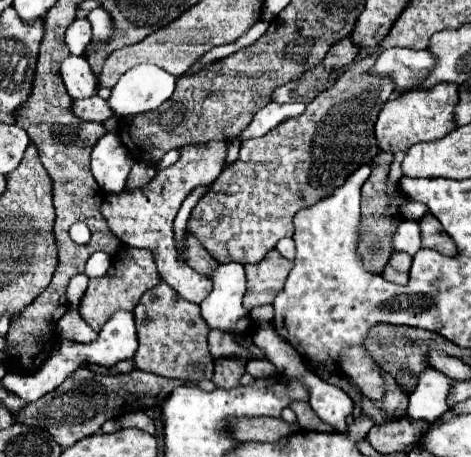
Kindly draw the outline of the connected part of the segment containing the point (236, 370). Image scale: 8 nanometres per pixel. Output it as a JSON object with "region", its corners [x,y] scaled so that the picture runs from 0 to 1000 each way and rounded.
{"region":[[[461,786],[454,794],[454,842],[471,847],[471,851],[488,851],[488,847],[505,847],[510,829],[518,821],[518,799],[522,786]]]}

